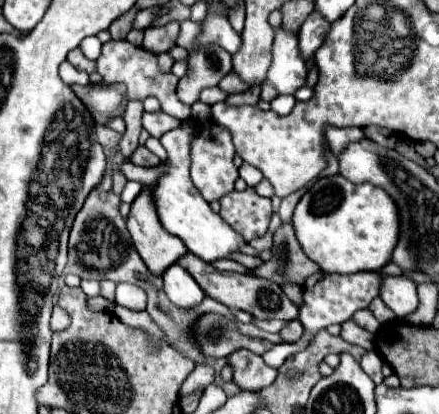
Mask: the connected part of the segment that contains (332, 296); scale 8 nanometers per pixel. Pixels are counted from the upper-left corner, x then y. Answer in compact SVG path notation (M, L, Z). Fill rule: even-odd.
M359 271L359 273L351 273L351 275L337 275L337 273L311 275L303 285L305 303L299 311L299 321L303 323L303 329L305 329L303 337L293 345L275 345L271 351L267 351L263 355L263 361L269 367L277 369L289 355L295 355L295 353L307 349L321 329L325 329L333 323L345 323L347 319L353 317L355 311L367 309L369 303L375 297L379 297L379 291L381 291L381 275L375 271Z

